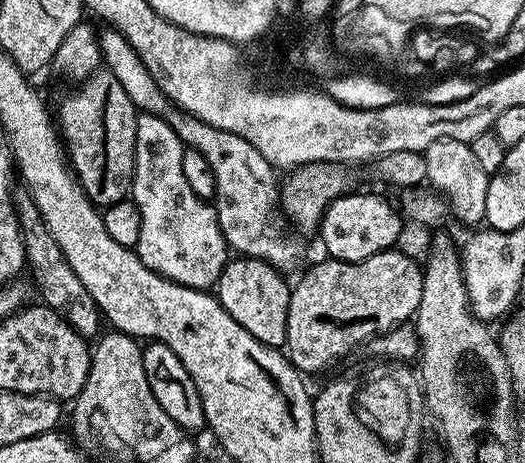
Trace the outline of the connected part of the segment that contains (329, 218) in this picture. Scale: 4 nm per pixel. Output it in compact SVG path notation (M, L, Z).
M356 192L353 196L345 194L331 200L318 229L318 237L328 251L325 253L334 260L362 262L374 254L389 251L406 227L401 213L393 205L392 208L382 197L371 196L368 192Z

